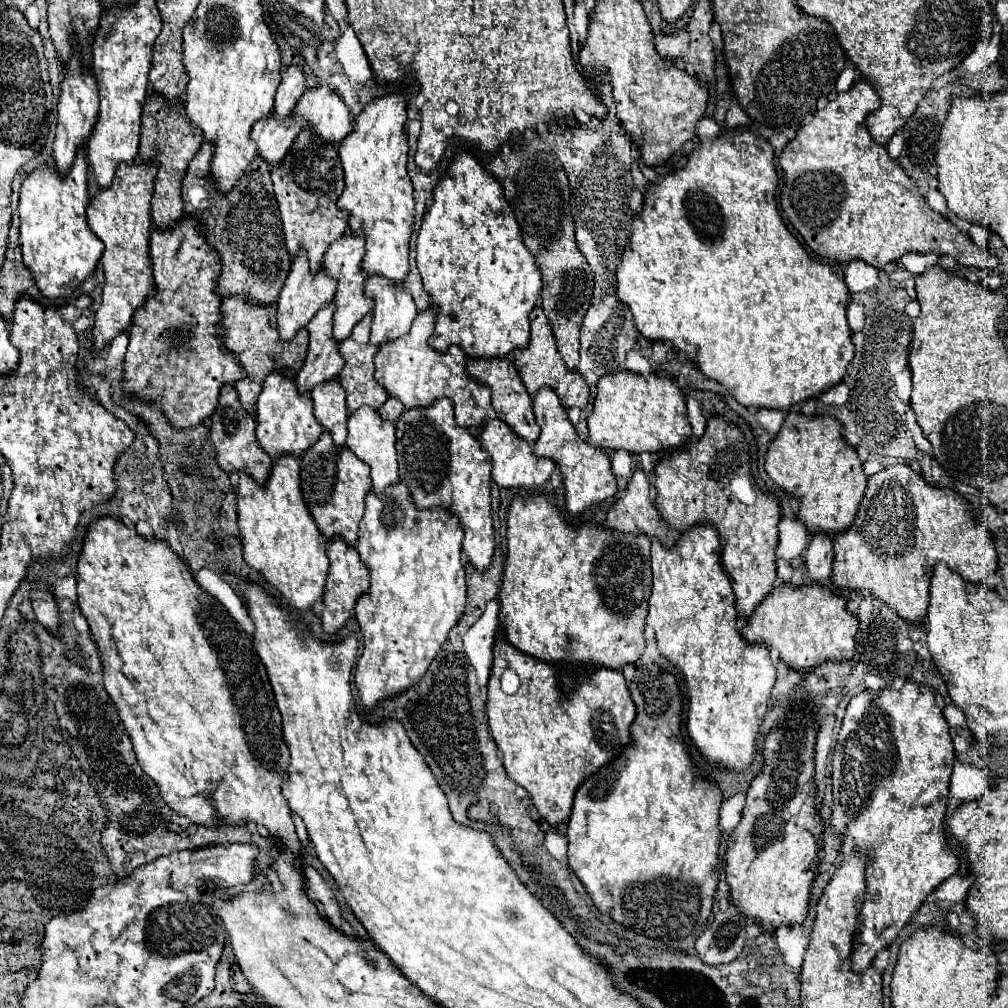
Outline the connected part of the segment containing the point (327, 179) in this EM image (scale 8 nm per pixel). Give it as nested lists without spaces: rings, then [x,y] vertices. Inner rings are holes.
[[[304,128],[292,144],[292,150],[284,158],[282,168],[272,170],[272,182],[284,224],[284,242],[288,254],[294,258],[300,254],[300,248],[304,248],[310,260],[310,270],[318,272],[318,268],[322,268],[322,258],[328,246],[344,232],[348,232],[348,212],[336,206],[336,200],[344,188],[344,172],[340,166],[336,146],[320,144]],[[318,186],[338,186],[338,194],[334,190],[322,192]]]

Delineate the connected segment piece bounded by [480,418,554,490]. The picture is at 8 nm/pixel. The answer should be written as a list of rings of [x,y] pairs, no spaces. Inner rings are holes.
[[[492,418],[486,422],[486,428],[480,436],[482,450],[486,450],[492,456],[492,480],[498,488],[524,488],[524,490],[538,490],[542,488],[552,470],[554,462],[548,458],[536,458],[532,454],[532,446],[524,440],[520,440],[502,420]]]

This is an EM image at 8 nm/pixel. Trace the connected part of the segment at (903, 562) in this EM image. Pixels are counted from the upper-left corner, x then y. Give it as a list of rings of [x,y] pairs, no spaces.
[[[904,464],[870,476],[854,524],[834,536],[832,582],[840,590],[866,590],[896,610],[902,620],[924,624],[930,576],[938,562],[974,584],[982,584],[998,570],[992,536],[984,524],[972,520],[966,500],[948,488],[928,486]]]

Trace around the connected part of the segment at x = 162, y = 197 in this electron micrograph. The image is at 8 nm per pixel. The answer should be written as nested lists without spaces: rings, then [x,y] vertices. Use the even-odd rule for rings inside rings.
[[[150,94],[144,112],[142,112],[142,134],[140,134],[140,160],[144,164],[152,164],[158,168],[154,178],[154,192],[152,192],[152,228],[154,230],[172,230],[178,222],[182,222],[182,196],[180,186],[186,174],[186,168],[194,154],[202,146],[202,132],[192,126],[184,114],[184,108],[170,108],[166,100],[158,94]]]

